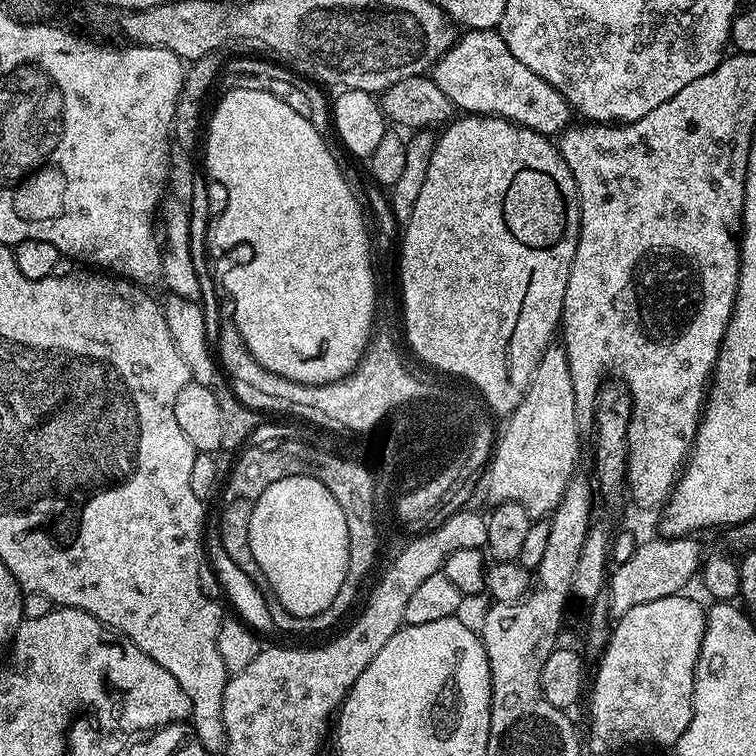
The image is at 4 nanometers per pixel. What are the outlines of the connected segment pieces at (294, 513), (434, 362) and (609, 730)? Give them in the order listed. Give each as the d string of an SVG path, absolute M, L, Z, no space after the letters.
M295 476L267 486L252 504L248 529L254 562L291 616L317 616L338 598L350 559L346 514L322 482L312 476Z
M464 114L459 118L453 119L439 133L436 149L432 152L430 166L426 170L426 183L422 185L422 194L418 194L418 203L414 205L414 214L410 214L410 222L402 228L404 241L401 239L398 244L398 291L399 303L402 305L402 336L405 341L408 339L407 347L421 365L429 364L430 367L444 372L440 374L445 377L455 378L471 386L483 403L485 400L501 418L507 418L522 402L542 354L546 354L546 350L553 347L552 335L555 332L557 335L561 327L566 282L570 278L574 250L580 241L580 199L574 174L570 174L570 166L566 166L559 147L549 137L541 136L540 133L518 126L509 120L503 120L500 116Z
M677 594L658 598L654 602L642 602L642 606L634 606L634 610L626 610L615 621L608 637L608 644L600 652L596 661L596 673L591 673L590 688L592 693L588 696L588 736L586 732L586 748L592 752L616 752L619 748L624 748L627 744L668 744L675 746L678 738L686 734L690 726L692 717L692 695L694 694L694 678L696 677L696 667L698 666L698 654L702 650L702 638L704 637L704 621L706 619L705 605L700 605L698 601L691 600L688 594Z

